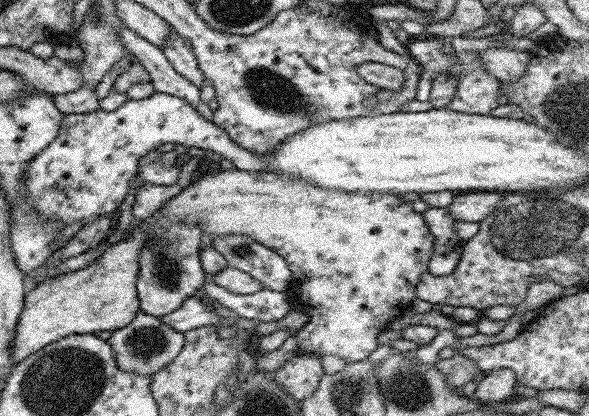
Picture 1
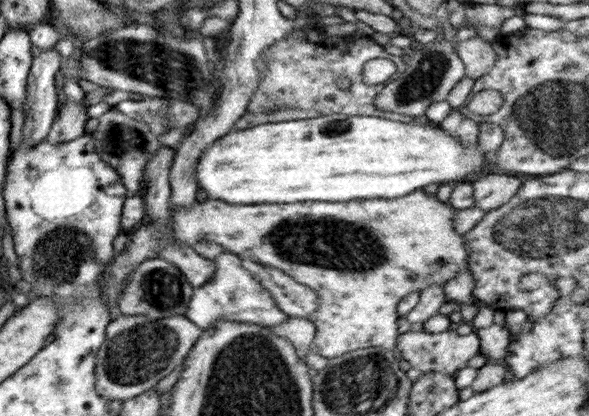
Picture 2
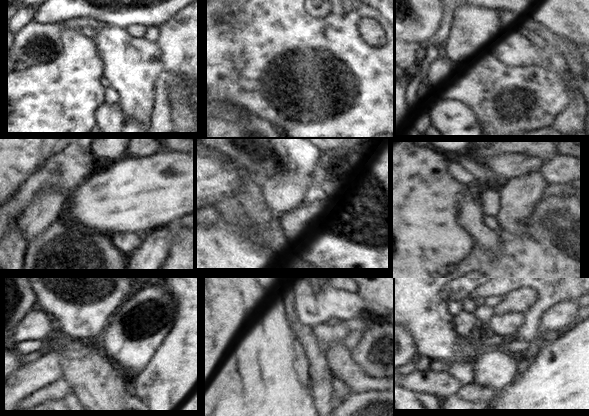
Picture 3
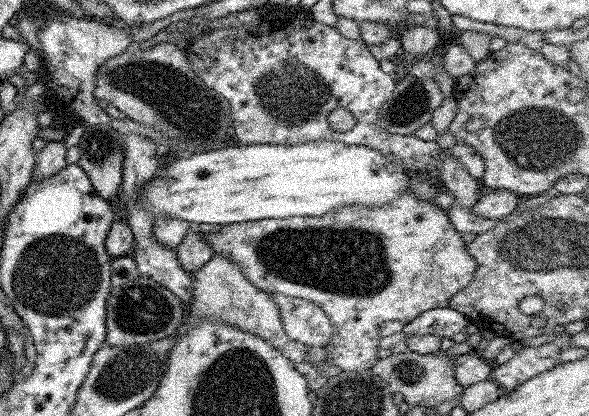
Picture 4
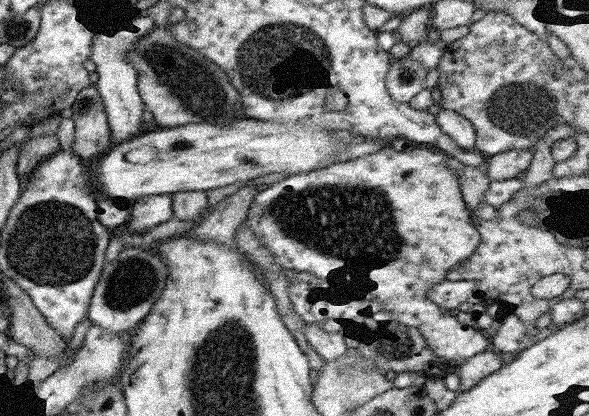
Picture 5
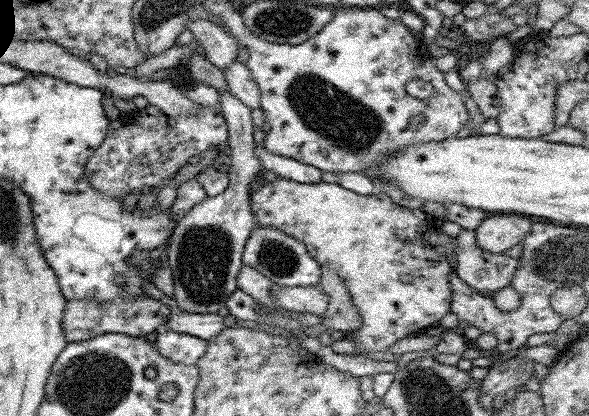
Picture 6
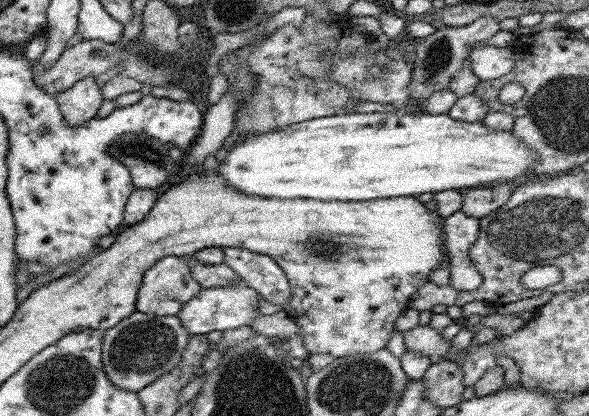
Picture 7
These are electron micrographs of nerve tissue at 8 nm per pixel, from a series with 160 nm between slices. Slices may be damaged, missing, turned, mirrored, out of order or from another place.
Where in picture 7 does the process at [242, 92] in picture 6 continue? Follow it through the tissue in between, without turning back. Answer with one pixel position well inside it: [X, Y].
[160, 24]

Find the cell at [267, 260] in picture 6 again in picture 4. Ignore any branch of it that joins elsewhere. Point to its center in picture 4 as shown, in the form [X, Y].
[304, 321]

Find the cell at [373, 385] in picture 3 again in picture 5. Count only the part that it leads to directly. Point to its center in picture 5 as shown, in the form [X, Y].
[329, 345]

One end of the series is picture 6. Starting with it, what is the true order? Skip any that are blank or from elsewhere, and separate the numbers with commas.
6, 1, 7, 2, 4, 5, 3

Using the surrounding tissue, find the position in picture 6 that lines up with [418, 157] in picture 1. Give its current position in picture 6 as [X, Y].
[458, 180]

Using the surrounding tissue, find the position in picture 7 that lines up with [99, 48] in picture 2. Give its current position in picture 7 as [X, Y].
[99, 48]

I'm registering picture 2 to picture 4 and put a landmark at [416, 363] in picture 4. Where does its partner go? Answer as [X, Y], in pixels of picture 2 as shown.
[424, 344]

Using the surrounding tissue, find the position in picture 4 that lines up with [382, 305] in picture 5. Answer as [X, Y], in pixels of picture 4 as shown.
[386, 337]

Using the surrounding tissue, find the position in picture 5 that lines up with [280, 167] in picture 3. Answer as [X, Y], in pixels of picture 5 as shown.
[262, 149]

